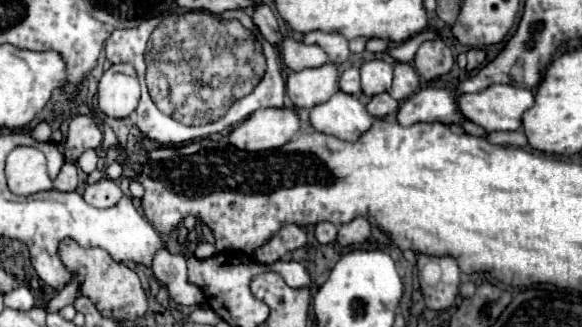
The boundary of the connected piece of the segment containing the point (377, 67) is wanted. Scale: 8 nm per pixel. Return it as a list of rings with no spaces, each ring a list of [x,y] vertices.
[[[371,59],[361,65],[361,91],[367,97],[389,91],[393,80],[393,65],[383,59]]]

